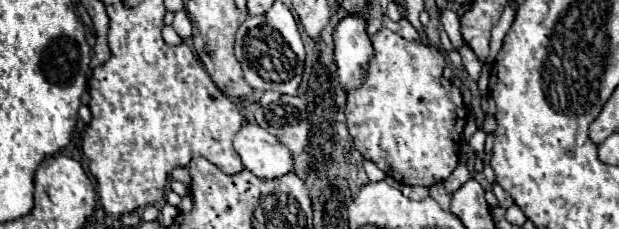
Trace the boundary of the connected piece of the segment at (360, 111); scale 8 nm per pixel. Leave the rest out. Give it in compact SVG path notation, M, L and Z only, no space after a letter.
M386 28L372 36L372 44L376 56L368 64L366 82L362 88L350 90L346 96L348 130L354 138L356 150L400 184L432 186L446 180L458 164L462 130L468 114L460 90L442 76L446 66L442 52L430 44L406 42Z

